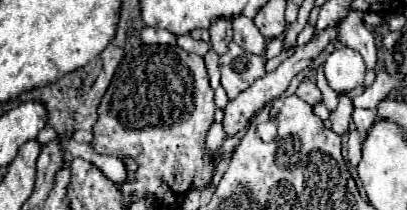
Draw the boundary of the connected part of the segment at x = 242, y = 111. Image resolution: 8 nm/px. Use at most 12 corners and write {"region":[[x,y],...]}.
{"region":[[337,29],[315,33],[273,73],[257,79],[229,101],[225,139],[287,91],[289,81],[309,67]]}

